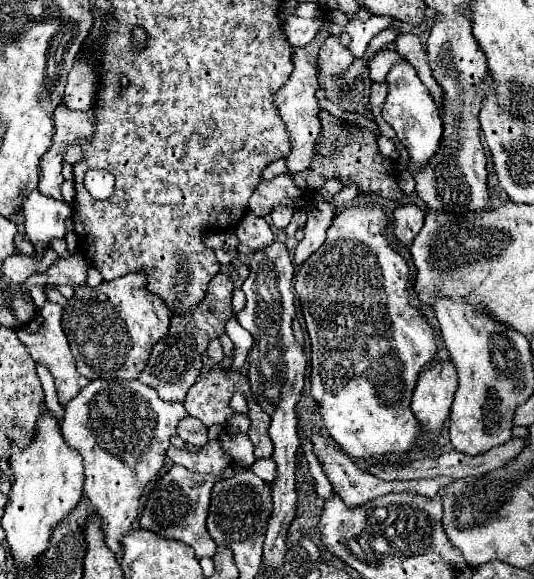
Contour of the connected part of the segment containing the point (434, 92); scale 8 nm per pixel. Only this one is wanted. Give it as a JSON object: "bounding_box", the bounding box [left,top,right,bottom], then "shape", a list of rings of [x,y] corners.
{"bounding_box":[396,32,444,108],"shape":[[[404,32],[404,34],[398,34],[396,38],[396,52],[400,56],[404,56],[418,72],[422,84],[428,88],[430,96],[434,98],[434,102],[442,108],[442,102],[444,102],[444,92],[440,90],[440,84],[434,80],[432,76],[432,70],[430,70],[430,64],[428,64],[428,58],[426,58],[426,50],[420,42],[420,38],[416,34],[410,34],[410,32]]]}

